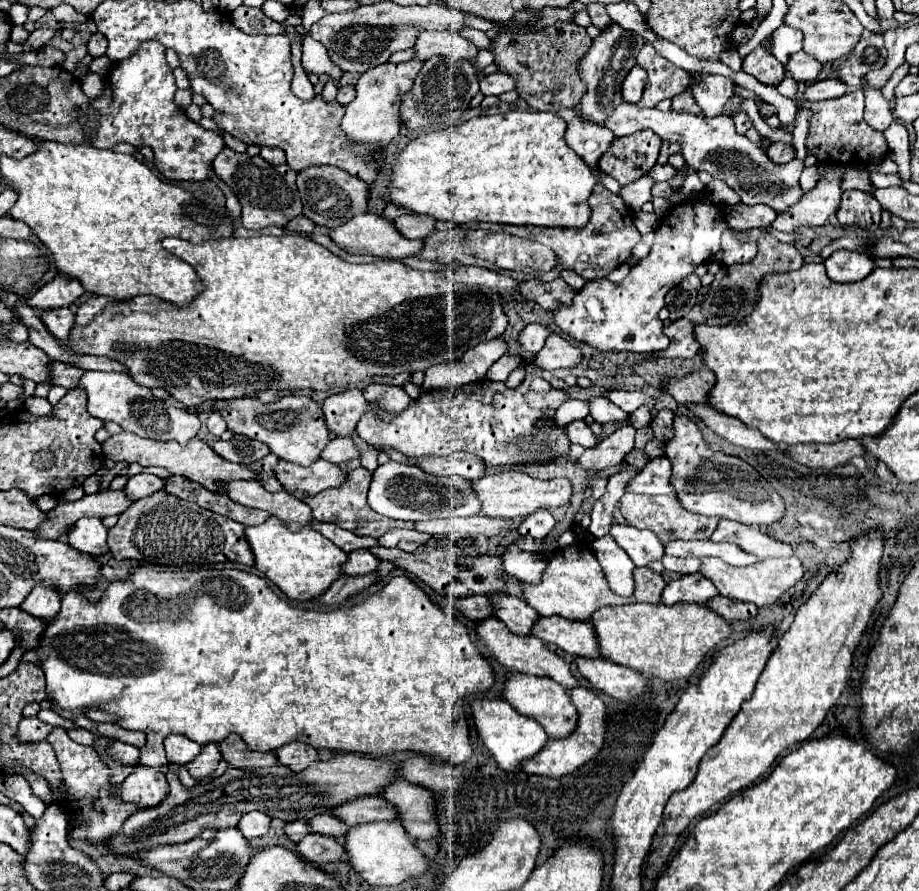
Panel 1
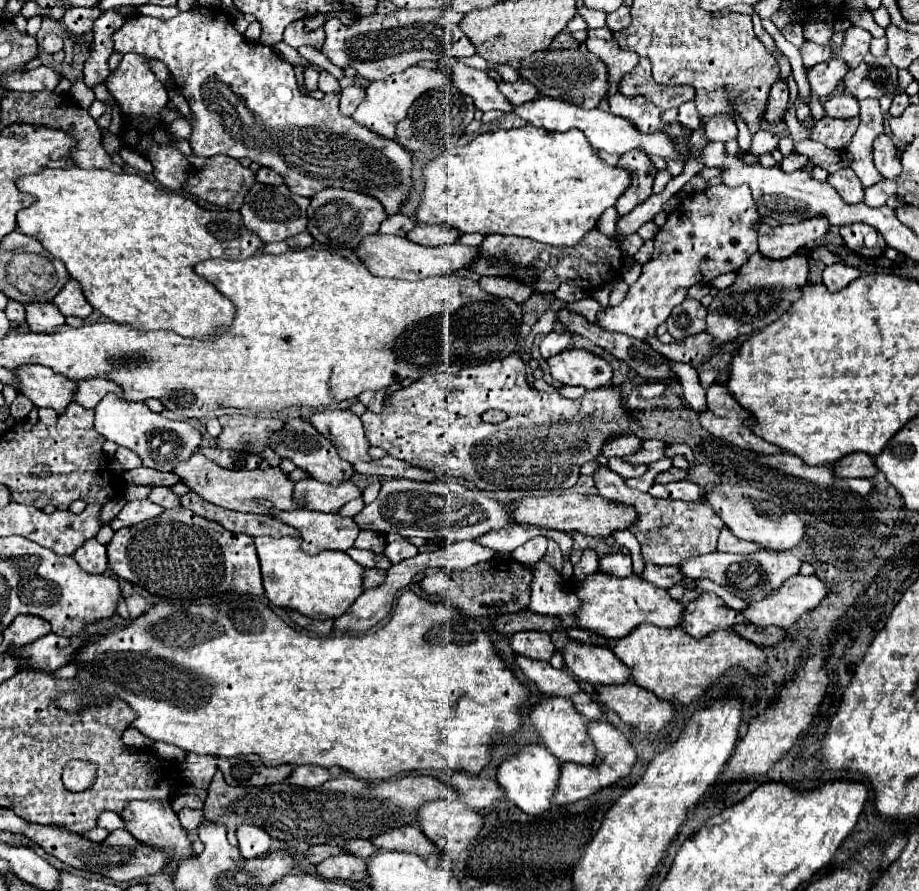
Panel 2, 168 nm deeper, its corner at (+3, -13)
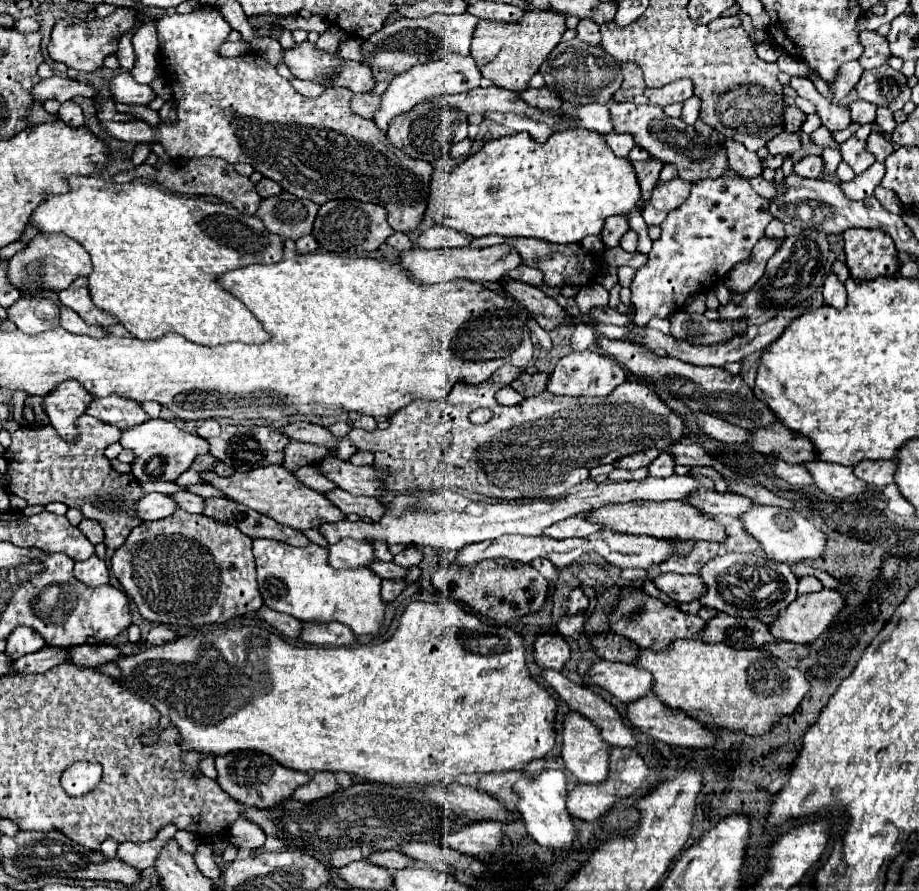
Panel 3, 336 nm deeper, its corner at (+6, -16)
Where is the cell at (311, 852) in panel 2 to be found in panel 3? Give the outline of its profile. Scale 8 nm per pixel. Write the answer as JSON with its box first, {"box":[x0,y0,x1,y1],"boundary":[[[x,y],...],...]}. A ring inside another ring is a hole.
{"box":[332,848,362,868],"boundary":[[[340,848],[340,850],[332,852],[334,868],[342,868],[342,866],[346,866],[350,862],[356,862],[356,860],[362,860],[362,850],[360,848]]]}

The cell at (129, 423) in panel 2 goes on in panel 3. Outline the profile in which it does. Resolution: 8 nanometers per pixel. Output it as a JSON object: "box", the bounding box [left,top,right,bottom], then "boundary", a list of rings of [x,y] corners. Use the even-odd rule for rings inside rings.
{"box":[120,418,210,482],"boundary":[[[160,418],[148,420],[140,426],[134,426],[126,432],[122,432],[120,444],[124,448],[130,448],[136,454],[136,458],[130,466],[132,466],[132,474],[138,478],[138,482],[154,482],[154,480],[176,482],[176,478],[190,468],[190,464],[194,462],[194,458],[198,454],[210,452],[210,446],[206,440],[202,440],[196,434],[188,434],[188,432],[180,430],[176,424],[172,424],[168,420],[160,420]]]}

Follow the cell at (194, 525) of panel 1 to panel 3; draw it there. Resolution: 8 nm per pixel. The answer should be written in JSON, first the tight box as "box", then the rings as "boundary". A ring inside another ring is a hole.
{"box":[112,510,262,626],"boundary":[[[178,510],[178,512],[174,512],[174,516],[162,518],[158,522],[144,522],[142,526],[134,528],[130,532],[126,544],[122,544],[122,548],[118,548],[118,552],[114,552],[114,556],[112,556],[112,572],[118,578],[118,582],[122,584],[124,592],[136,602],[138,612],[142,614],[142,618],[148,620],[148,622],[172,624],[172,626],[208,626],[208,624],[222,624],[222,622],[232,620],[236,616],[256,612],[262,606],[262,598],[260,598],[260,592],[258,592],[258,586],[256,586],[256,566],[254,566],[254,556],[252,556],[252,538],[242,534],[232,524],[218,522],[218,520],[208,518],[204,514],[190,514],[186,510]]]}

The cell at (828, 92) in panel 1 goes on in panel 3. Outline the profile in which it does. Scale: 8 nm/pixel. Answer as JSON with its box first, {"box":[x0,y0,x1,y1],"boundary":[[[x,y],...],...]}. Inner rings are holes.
{"box":[850,100,876,124],"boundary":[[[856,100],[850,104],[850,116],[852,116],[852,122],[858,122],[858,124],[874,124],[876,106],[866,100]]]}

